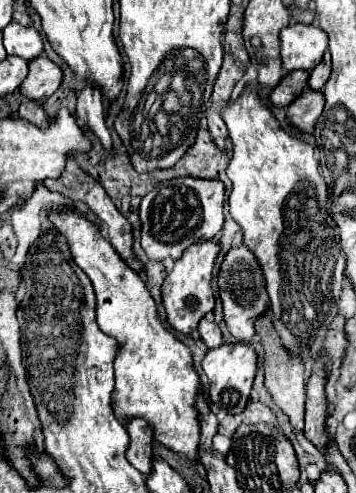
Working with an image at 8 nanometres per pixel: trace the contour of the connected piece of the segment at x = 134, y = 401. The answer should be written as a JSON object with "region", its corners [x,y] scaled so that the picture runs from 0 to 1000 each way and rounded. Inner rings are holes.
{"region":[[[208,420],[146,424],[135,428],[135,444],[157,469],[185,481],[208,533],[225,538],[264,578],[275,606],[270,651],[281,667],[331,692],[331,720],[320,728],[326,781],[315,793],[315,826],[331,854],[354,858],[360,846],[416,854],[444,899],[545,935],[562,895],[562,862],[545,817],[567,789],[539,744],[534,708],[455,659],[438,611],[416,594],[393,558],[365,546],[343,521],[331,521],[309,489],[281,477],[258,448],[236,444],[236,436]]]}

